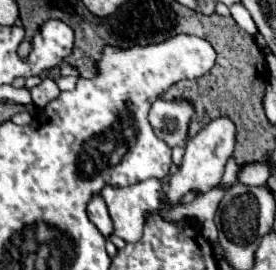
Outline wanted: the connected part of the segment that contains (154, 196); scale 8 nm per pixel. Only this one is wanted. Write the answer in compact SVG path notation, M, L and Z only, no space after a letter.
M149 178L125 188L119 186L103 188L101 196L109 208L115 234L125 242L137 242L143 234L145 214L159 208L161 194L163 186L157 178Z

